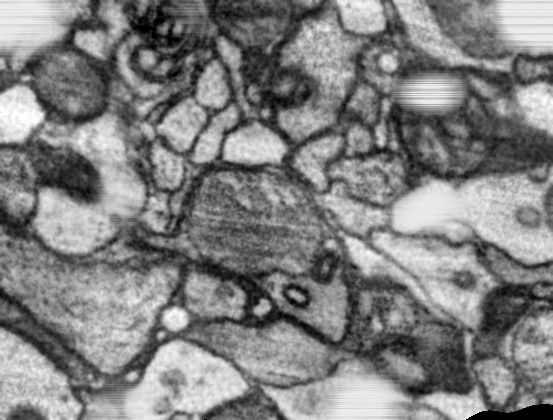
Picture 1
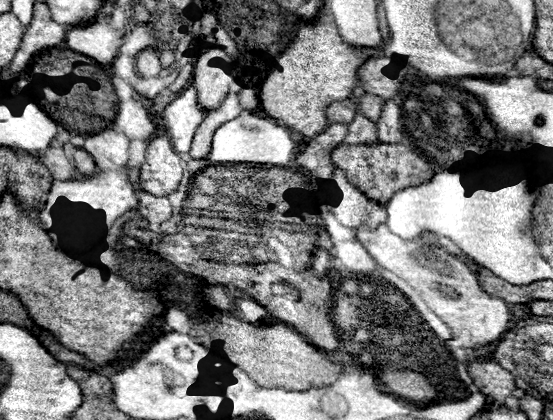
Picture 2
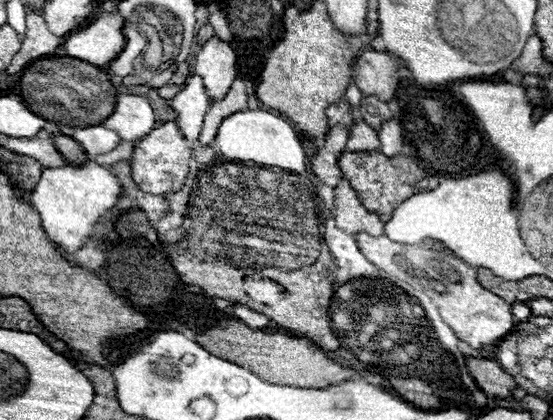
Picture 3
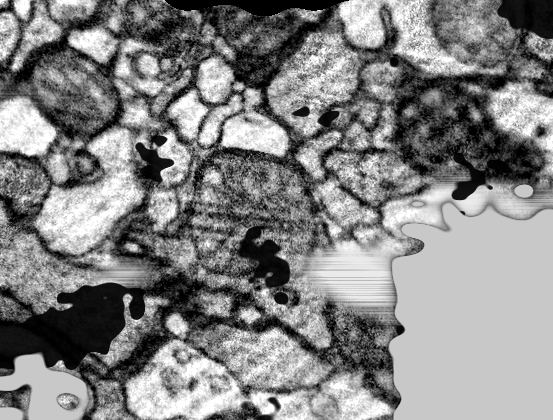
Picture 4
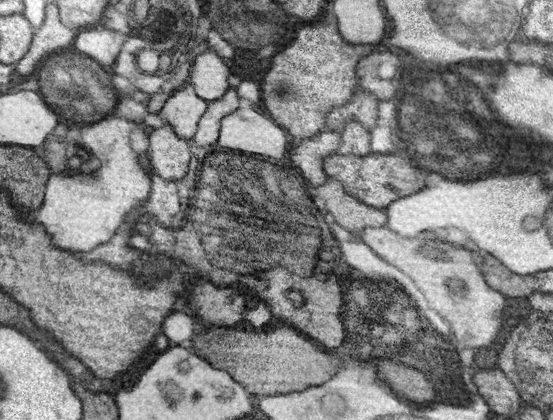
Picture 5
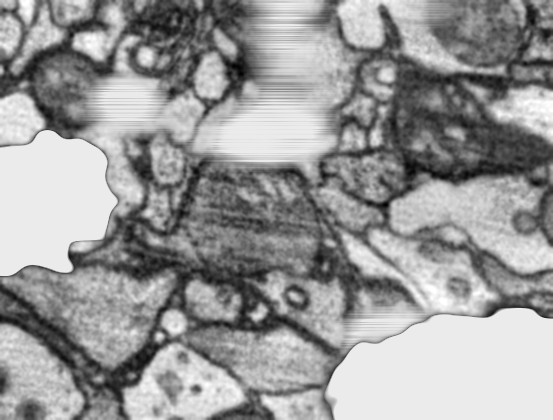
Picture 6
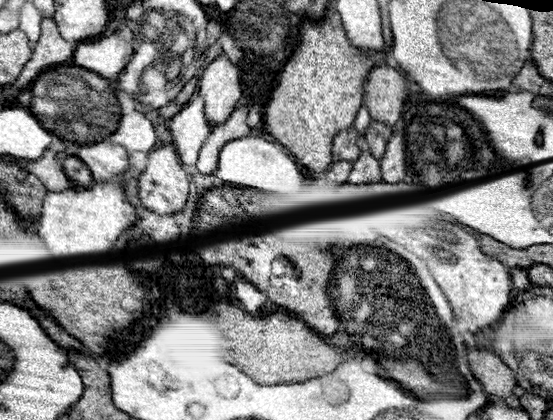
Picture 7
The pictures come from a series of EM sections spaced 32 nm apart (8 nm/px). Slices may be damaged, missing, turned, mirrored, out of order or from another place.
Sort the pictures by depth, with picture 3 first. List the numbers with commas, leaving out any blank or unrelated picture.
3, 7, 2, 4, 5, 6, 1

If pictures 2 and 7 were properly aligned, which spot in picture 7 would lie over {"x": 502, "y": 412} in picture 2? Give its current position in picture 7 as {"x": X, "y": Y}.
{"x": 504, "y": 411}

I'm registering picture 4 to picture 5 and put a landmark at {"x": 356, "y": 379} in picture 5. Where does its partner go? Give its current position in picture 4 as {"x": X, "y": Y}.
{"x": 346, "y": 381}

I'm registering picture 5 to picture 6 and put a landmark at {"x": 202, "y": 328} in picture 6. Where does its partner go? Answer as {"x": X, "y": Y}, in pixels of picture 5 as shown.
{"x": 206, "y": 333}

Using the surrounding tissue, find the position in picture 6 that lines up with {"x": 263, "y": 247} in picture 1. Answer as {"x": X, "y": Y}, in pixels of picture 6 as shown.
{"x": 262, "y": 244}

